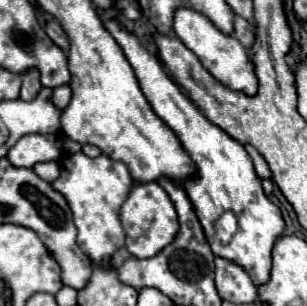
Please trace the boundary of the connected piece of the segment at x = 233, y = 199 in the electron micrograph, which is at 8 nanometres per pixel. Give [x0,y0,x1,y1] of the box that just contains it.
[105,20,285,286]

